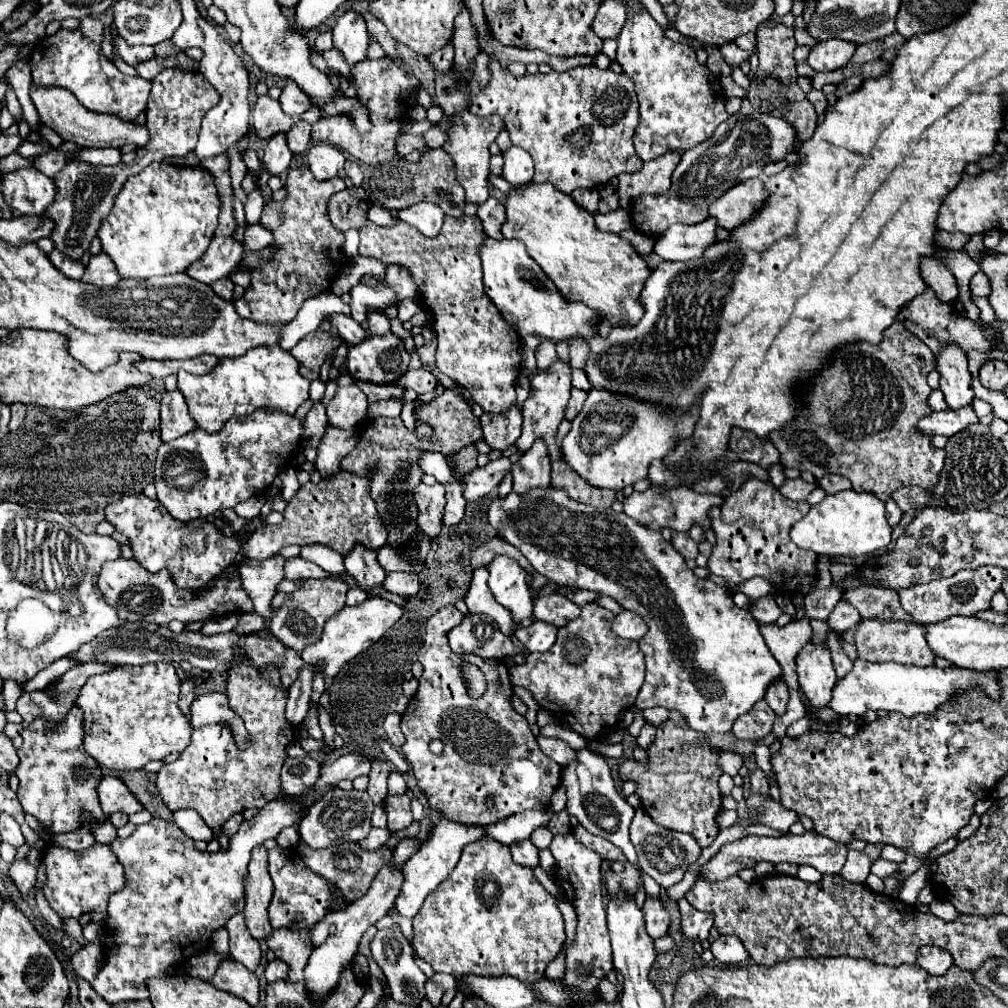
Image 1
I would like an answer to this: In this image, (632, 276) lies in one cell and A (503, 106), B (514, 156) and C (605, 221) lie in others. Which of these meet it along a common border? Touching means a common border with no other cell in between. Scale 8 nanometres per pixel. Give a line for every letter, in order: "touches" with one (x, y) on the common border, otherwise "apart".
A: touches (552, 184)
B: touches (522, 185)
C: touches (601, 229)

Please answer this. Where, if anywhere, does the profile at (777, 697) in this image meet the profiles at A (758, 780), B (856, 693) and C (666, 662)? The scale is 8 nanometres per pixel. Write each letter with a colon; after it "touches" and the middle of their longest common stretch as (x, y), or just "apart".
A: apart
B: apart
C: touches (769, 685)

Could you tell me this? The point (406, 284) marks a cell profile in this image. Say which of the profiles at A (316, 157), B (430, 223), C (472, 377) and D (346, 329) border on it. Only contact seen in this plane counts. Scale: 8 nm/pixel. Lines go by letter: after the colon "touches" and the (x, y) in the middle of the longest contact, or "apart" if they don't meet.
A: apart
B: apart
C: touches (408, 275)
D: apart

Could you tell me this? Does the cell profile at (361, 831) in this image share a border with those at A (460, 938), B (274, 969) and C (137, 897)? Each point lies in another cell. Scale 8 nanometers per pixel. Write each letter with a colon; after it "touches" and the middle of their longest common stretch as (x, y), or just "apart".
A: apart
B: apart
C: touches (304, 816)

